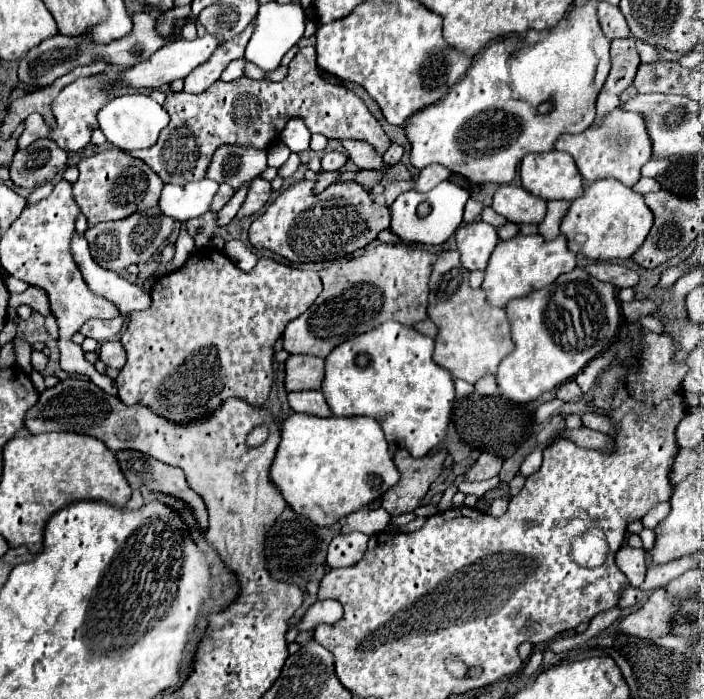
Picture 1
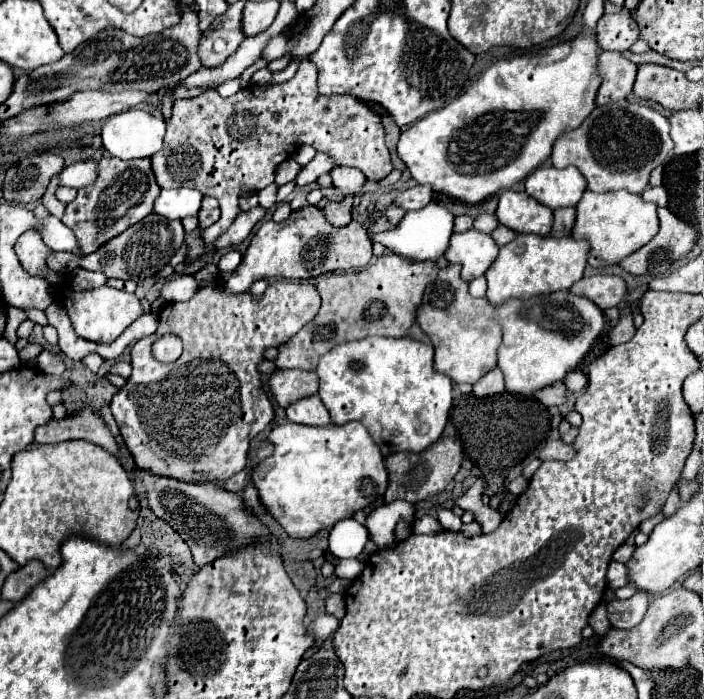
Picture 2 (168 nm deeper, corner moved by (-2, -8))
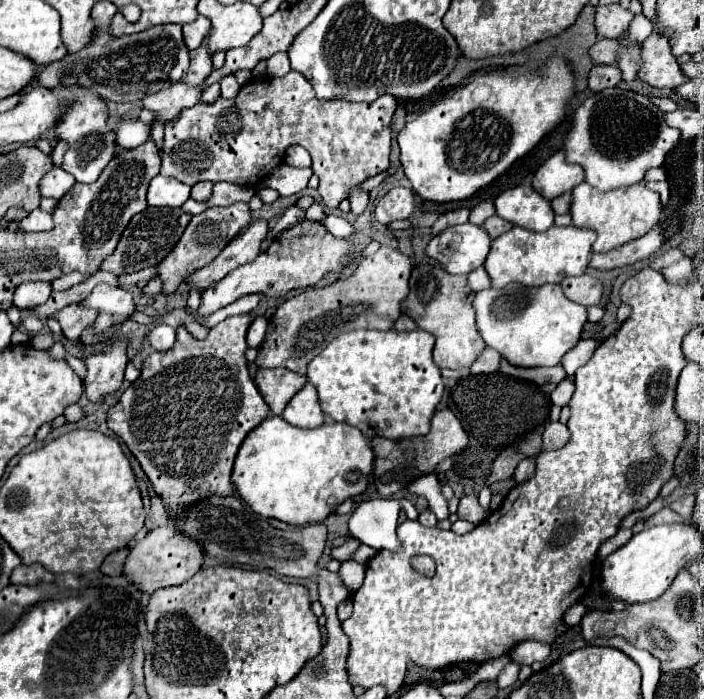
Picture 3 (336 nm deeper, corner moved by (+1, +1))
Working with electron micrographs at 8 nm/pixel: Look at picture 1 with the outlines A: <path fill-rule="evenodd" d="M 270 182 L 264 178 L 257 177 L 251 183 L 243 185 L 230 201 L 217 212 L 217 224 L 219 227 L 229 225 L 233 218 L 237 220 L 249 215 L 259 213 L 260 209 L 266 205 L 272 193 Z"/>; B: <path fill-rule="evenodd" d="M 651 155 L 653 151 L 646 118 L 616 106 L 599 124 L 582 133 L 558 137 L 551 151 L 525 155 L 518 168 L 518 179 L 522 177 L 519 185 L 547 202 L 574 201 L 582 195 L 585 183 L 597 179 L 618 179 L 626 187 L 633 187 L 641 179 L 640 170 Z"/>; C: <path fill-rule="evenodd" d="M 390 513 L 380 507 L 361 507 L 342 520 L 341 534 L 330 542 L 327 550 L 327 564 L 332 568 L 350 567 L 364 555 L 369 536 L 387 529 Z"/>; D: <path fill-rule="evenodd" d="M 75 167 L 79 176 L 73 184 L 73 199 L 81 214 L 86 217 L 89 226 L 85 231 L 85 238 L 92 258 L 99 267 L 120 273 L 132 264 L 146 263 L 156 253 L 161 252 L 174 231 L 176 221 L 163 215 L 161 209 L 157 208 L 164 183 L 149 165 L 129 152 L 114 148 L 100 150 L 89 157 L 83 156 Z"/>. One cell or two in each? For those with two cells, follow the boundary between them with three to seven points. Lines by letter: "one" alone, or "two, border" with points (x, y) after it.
A: two, border (250, 183), (244, 200), (235, 217)
B: two, border (553, 148), (565, 150), (569, 154), (579, 174), (586, 182)
C: two, border (341, 534), (359, 531), (368, 536)
D: two, border (156, 207), (142, 209), (117, 220), (101, 221), (88, 226)

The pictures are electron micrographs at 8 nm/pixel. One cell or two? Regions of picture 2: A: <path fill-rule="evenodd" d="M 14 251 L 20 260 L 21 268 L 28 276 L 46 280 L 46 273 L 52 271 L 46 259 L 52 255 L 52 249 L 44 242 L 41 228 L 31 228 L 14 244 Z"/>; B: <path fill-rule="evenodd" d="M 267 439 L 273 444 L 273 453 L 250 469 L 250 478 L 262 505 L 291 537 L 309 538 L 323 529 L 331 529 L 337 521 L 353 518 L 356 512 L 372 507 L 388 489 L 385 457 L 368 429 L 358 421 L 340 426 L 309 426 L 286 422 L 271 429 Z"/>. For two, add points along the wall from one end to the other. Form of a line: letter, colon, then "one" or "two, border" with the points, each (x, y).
A: one
B: one

